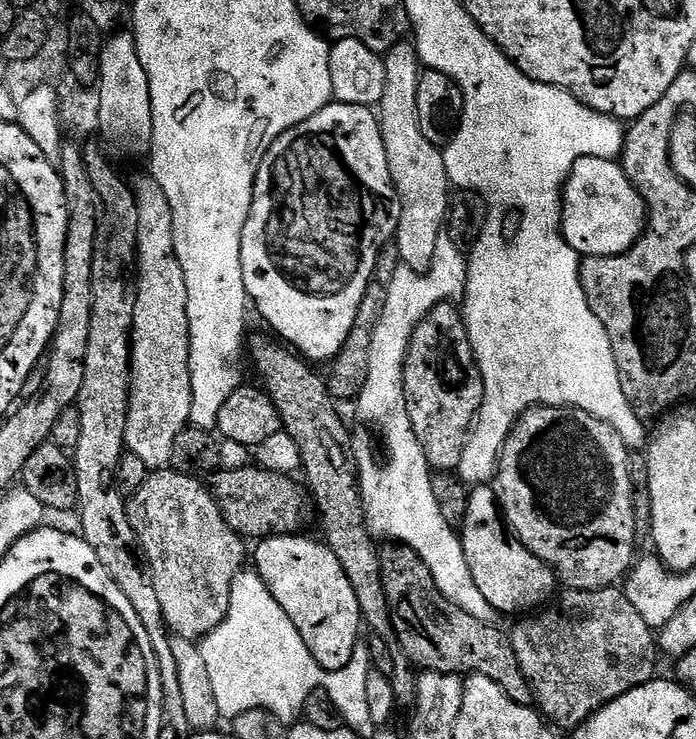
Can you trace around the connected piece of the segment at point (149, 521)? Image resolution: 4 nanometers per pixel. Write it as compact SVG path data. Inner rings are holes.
M171 466L149 471L146 482L142 482L142 486L137 492L131 493L127 505L130 526L134 526L134 534L138 534L138 542L150 562L150 570L154 570L154 587L156 593L158 593L158 602L162 605L164 621L168 623L169 629L171 629L175 635L184 636L188 640L199 641L201 638L209 636L210 633L223 622L226 618L226 614L230 610L230 594L234 586L234 578L245 567L244 547L246 547L246 541L244 537L239 536L239 534L228 525L226 518L222 514L222 510L218 506L218 502L212 497L211 487L209 487L207 483L201 482L195 476L187 476L181 472L177 472L176 469Z

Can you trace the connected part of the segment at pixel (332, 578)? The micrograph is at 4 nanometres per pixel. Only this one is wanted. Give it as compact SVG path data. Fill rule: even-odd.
M308 534L269 536L267 540L261 540L255 545L254 570L266 582L278 606L286 610L286 618L290 618L298 634L302 634L302 642L306 642L310 654L316 659L316 665L324 669L325 673L330 673L342 670L354 658L361 643L362 617L358 598L354 594L354 586L350 586L350 578L346 578L346 570L342 570L342 562L334 558L327 544L319 539L316 540L311 540Z

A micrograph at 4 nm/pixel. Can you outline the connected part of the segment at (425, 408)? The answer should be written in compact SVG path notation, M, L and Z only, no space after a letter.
M449 302L434 306L434 310L430 310L430 314L426 314L426 318L422 318L422 322L418 322L418 326L410 338L410 346L408 347L406 362L404 363L404 393L406 394L406 402L408 403L410 426L414 426L414 434L418 438L418 446L422 446L422 454L426 454L426 462L429 468L436 472L456 472L462 462L462 450L466 450L468 433L471 432L472 425L476 422L476 416L480 413L480 407L484 404L484 379L482 378L480 367L476 361L476 355L472 349L470 334L466 330L463 311L455 303Z

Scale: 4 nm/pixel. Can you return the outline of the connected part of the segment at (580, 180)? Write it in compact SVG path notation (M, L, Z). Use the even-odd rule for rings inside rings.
M587 156L574 162L562 189L560 231L575 252L581 257L622 254L636 245L645 223L644 200L616 160Z

